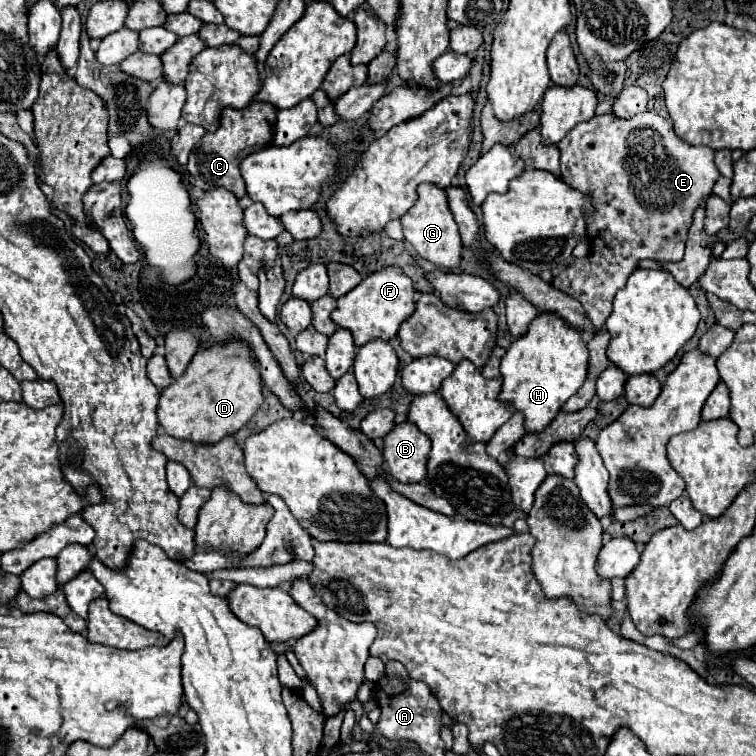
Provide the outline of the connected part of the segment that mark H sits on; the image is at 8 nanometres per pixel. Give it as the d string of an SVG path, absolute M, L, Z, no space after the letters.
M512 291L504 299L504 303L506 303L506 319L510 333L518 339L512 341L510 349L502 357L500 373L504 385L500 399L512 403L516 411L524 413L526 429L538 433L556 417L562 405L584 385L588 373L588 357L590 357L588 345L582 339L580 331L572 329L556 313L550 311L538 313L538 309L522 293Z

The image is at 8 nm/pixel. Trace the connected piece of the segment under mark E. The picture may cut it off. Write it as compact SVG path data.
M606 113L606 115L596 115L592 117L590 121L586 123L580 123L580 125L574 125L568 135L558 143L558 149L560 149L560 163L562 163L562 179L568 181L568 185L572 185L574 189L578 191L584 191L584 193L592 193L594 201L596 201L596 213L592 217L592 221L588 221L588 243L592 245L592 255L586 257L586 259L576 259L564 273L560 273L552 285L572 297L576 297L584 309L588 311L588 317L590 321L594 323L594 327L604 327L604 321L608 319L608 315L612 313L612 297L616 295L616 291L620 287L626 285L626 279L628 275L638 267L638 261L640 259L658 259L658 261L680 261L682 255L684 255L684 249L686 249L686 241L688 241L688 227L692 225L692 215L694 211L702 205L702 201L706 201L710 195L712 195L712 189L714 189L714 183L716 179L720 177L720 171L714 163L714 151L710 147L694 147L694 145L688 145L684 143L682 139L676 137L674 129L672 129L672 123L664 117L660 117L658 113L638 113L630 119L618 119L614 113Z

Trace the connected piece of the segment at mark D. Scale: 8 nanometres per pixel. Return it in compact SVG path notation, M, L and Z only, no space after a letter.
M170 331L166 335L168 369L172 377L180 377L160 395L156 415L168 435L196 443L218 443L222 437L234 435L244 427L260 409L264 403L264 383L258 361L246 341L228 339L202 351L198 347L200 341L190 331Z

